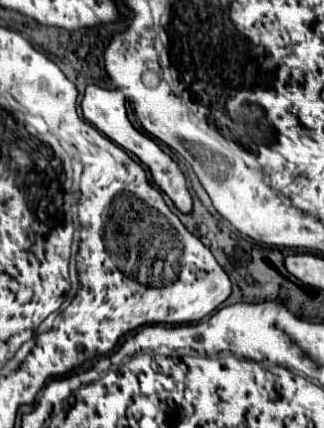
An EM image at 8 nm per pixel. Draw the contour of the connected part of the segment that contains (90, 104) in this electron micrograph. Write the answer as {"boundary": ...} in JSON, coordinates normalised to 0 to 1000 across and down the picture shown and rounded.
{"boundary":[[[269,199],[262,227],[250,236],[250,255],[256,255],[256,273],[293,301],[306,301],[318,315],[330,315],[349,334],[361,334],[386,353],[417,357],[435,371],[435,381],[448,381],[460,390],[478,432],[540,474],[540,484],[565,502],[583,502],[596,493],[596,465],[590,465],[590,451],[577,442],[577,423],[571,423],[571,409],[565,409],[559,390],[503,348],[491,348],[491,339],[460,315],[435,311],[429,301],[417,301],[404,292],[404,283],[392,273],[392,255],[386,255],[386,227],[380,227],[373,213],[336,213],[336,208],[318,208],[306,199]]]}

